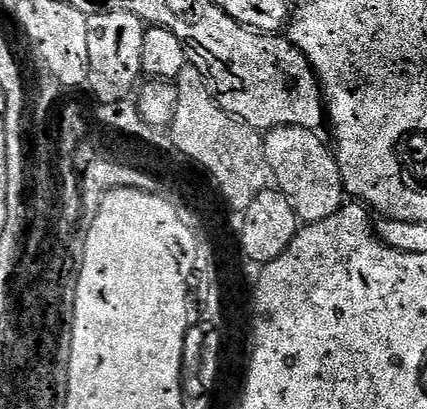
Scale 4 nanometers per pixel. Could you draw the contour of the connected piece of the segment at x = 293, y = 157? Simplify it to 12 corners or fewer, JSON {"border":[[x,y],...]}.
{"border":[[272,128],[264,154],[299,221],[344,203],[340,166],[317,131]]}

